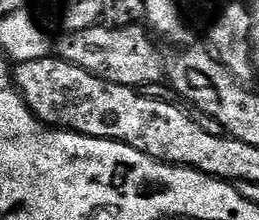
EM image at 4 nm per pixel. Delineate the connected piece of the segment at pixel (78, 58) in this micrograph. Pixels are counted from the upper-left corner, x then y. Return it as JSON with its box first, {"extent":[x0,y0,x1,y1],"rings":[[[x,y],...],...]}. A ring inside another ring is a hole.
{"extent":[56,25,167,89],"rings":[[[95,25],[79,31],[68,31],[59,36],[58,43],[56,39],[57,58],[68,61],[112,85],[141,89],[153,83],[162,83],[167,74],[167,64],[164,59],[162,63],[162,55],[158,52],[159,44],[145,26]]]}

